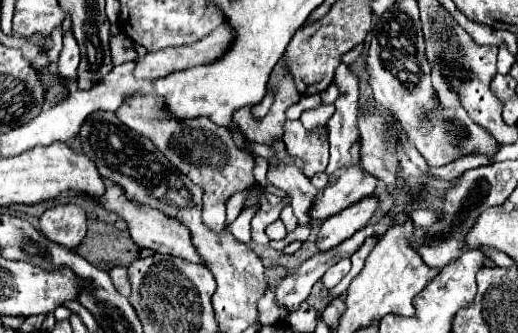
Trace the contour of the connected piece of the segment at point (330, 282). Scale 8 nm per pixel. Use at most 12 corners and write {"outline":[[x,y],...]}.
{"outline":[[349,259],[327,269],[321,283],[333,289],[351,269]]}

